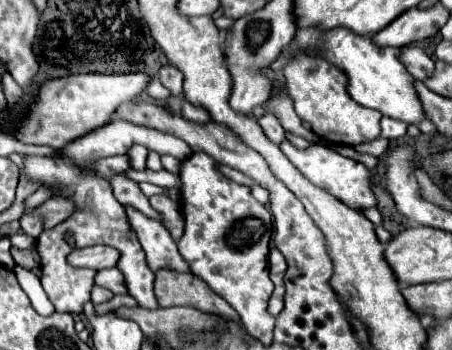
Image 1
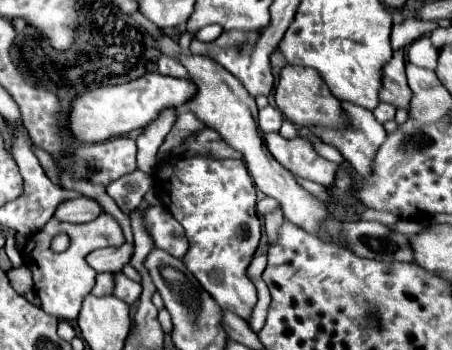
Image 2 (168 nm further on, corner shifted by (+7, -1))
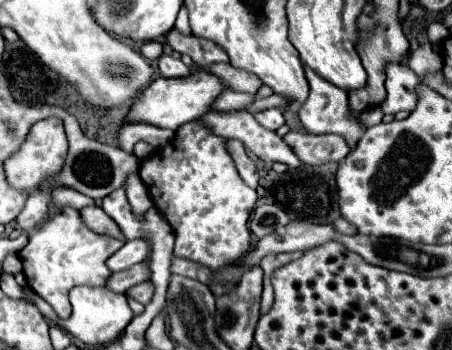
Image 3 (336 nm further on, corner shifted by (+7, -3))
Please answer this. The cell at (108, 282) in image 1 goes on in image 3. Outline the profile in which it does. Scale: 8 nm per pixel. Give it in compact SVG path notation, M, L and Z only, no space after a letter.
M144 281L144 283L138 283L132 289L128 289L126 291L126 297L132 297L132 299L136 299L136 301L140 301L140 303L146 305L146 303L150 303L152 293L154 293L152 281Z

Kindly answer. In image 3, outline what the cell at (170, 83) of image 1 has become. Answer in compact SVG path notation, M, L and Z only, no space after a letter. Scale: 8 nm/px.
M170 55L158 57L158 71L164 77L184 77L190 73L190 69L180 59L174 59Z

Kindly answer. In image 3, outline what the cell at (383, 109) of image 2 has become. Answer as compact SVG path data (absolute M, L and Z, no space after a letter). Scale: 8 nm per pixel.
M390 63L386 67L388 97L382 105L382 111L386 115L396 115L398 111L412 111L418 101L418 95L416 95L418 83L420 83L420 79L408 65Z

